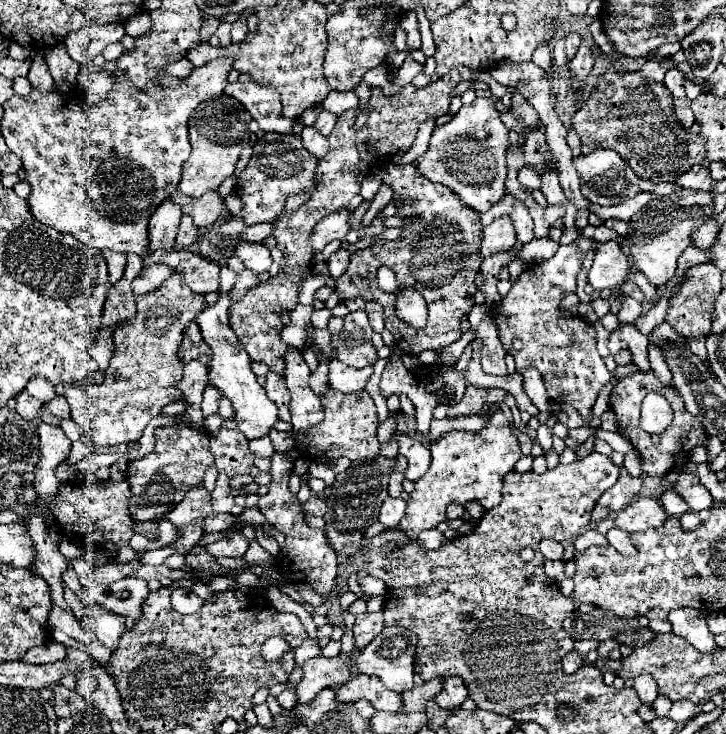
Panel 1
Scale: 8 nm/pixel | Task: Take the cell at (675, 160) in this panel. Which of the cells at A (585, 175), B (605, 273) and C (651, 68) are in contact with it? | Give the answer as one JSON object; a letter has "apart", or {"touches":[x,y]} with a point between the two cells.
{"A":{"touches":[629,166]},"B":"apart","C":{"touches":[649,77]}}

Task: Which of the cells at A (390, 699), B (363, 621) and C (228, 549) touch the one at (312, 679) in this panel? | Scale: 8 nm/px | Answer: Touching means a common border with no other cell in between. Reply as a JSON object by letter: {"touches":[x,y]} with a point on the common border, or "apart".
{"A":{"touches":[345,682]},"B":"apart","C":"apart"}

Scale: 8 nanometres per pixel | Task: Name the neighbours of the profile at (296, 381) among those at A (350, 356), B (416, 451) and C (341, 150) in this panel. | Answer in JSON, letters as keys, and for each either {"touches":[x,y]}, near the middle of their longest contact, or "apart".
{"A":"apart","B":"apart","C":{"touches":[284,361]}}

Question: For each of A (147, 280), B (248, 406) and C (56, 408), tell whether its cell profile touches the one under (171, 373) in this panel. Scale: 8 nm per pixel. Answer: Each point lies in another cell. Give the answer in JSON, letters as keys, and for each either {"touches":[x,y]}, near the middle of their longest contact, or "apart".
{"A":{"touches":[156,289]},"B":{"touches":[199,312]},"C":{"touches":[68,404]}}

